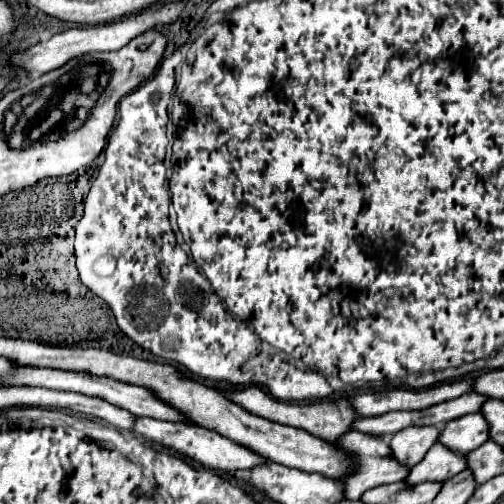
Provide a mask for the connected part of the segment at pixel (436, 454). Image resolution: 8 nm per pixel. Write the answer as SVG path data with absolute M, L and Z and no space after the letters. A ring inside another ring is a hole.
M435 443L427 457L411 467L411 477L407 477L407 483L417 485L423 481L447 481L467 469L467 455L455 453L449 447Z

